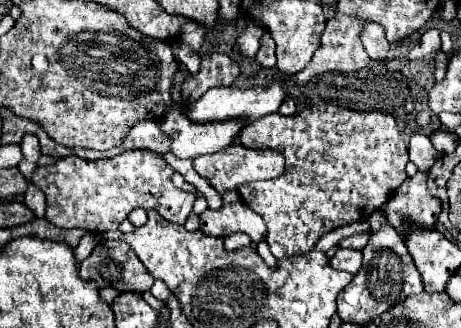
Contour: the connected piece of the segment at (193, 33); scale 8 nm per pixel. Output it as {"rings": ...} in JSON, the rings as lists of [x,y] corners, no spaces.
{"rings":[[[188,22],[190,24],[185,24],[181,29],[179,39],[185,42],[193,52],[199,52],[205,36],[205,29],[195,24],[194,22]]]}

